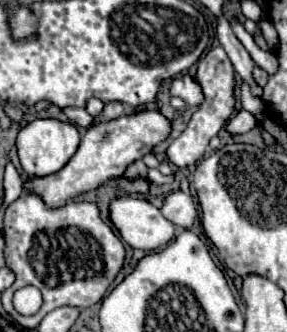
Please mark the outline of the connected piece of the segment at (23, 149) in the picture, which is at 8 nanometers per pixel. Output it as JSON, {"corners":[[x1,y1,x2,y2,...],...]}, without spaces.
{"corners":[[39,117,39,119,27,123,17,135,17,153,19,153,21,167,27,175,37,175,37,177,59,171,71,159,71,155,77,151,77,145,79,145,79,131,69,121,65,123,65,121,57,121,57,119]]}

